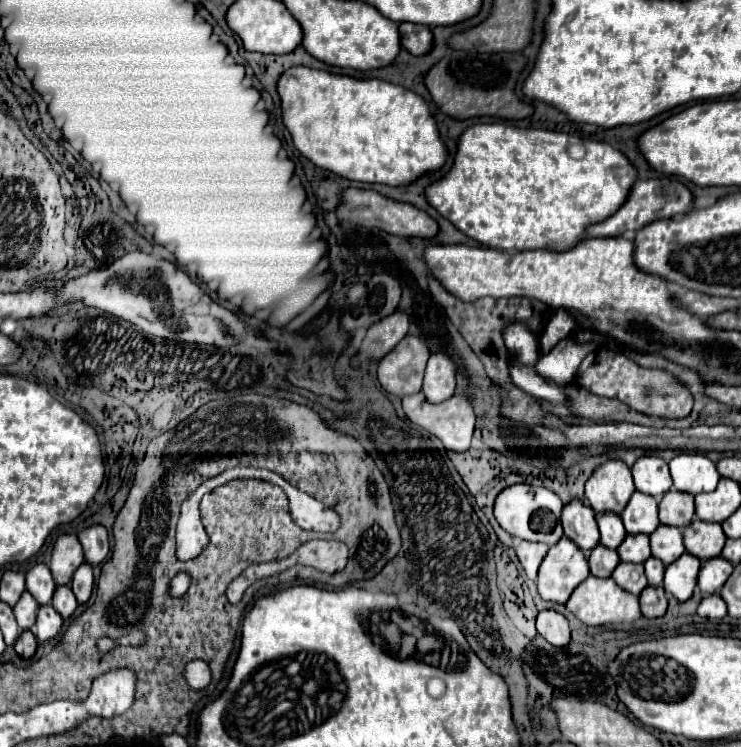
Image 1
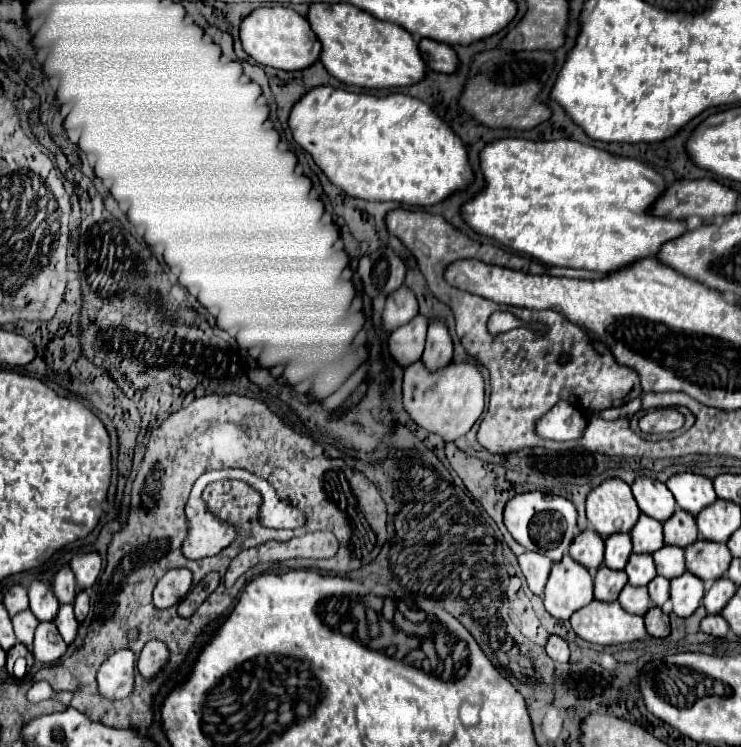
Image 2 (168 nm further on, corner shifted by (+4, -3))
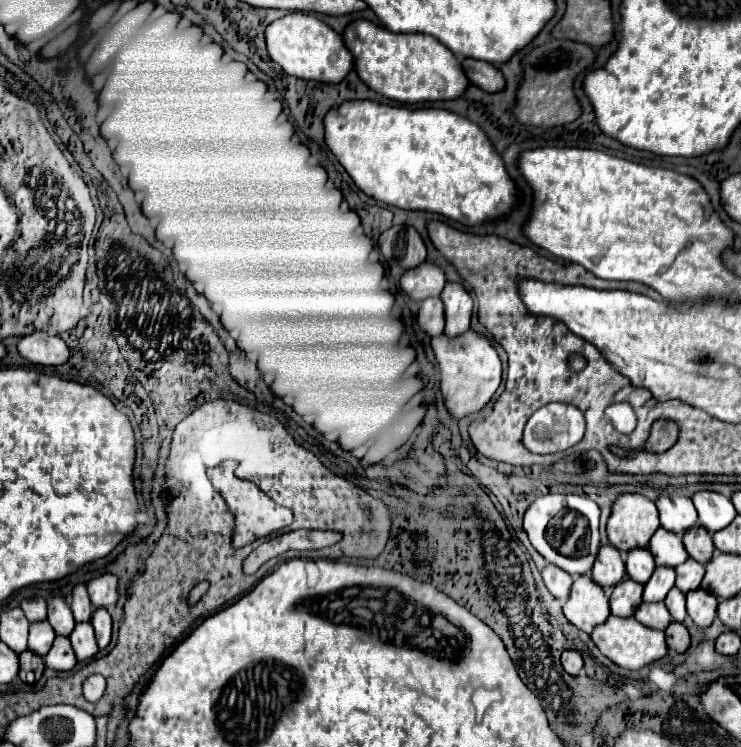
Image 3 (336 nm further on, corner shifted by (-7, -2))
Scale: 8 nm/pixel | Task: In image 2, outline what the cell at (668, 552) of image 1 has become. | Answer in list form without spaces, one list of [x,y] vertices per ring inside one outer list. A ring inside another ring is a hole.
[[[661,546],[661,550],[657,550],[657,554],[653,554],[655,566],[657,566],[657,574],[665,576],[665,578],[675,578],[681,576],[685,572],[685,558],[683,558],[683,548],[677,546]]]

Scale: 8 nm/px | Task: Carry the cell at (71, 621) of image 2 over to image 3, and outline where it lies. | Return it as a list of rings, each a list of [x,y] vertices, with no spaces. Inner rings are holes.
[[[78,623],[76,629],[72,631],[70,641],[72,641],[78,663],[84,663],[98,653],[98,645],[96,645],[96,639],[94,639],[94,629],[92,629],[90,623]]]

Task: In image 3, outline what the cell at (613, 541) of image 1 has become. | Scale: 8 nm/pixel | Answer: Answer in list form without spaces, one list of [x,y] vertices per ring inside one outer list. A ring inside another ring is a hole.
[[[634,549],[626,555],[626,571],[628,571],[628,577],[634,581],[646,585],[654,569],[656,569],[656,563],[652,553],[648,553],[648,549]]]

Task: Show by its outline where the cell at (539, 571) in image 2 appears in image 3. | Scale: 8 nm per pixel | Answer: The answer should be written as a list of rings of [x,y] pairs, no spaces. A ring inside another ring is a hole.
[[[548,565],[548,567],[542,571],[542,579],[544,579],[548,591],[550,591],[558,601],[566,601],[566,599],[568,599],[568,593],[570,593],[570,587],[572,587],[574,577],[570,577],[570,575],[564,573],[562,569],[558,569],[556,565]]]

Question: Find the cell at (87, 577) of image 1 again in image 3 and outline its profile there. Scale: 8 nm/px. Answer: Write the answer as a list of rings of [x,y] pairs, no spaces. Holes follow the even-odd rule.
[[[96,609],[92,615],[92,627],[96,631],[96,641],[100,649],[106,649],[112,639],[112,619],[106,609]]]

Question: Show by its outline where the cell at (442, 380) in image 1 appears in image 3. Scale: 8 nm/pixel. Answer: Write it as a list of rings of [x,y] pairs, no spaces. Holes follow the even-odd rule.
[[[446,283],[440,293],[446,307],[446,335],[460,335],[470,329],[472,317],[472,297],[462,283]]]

